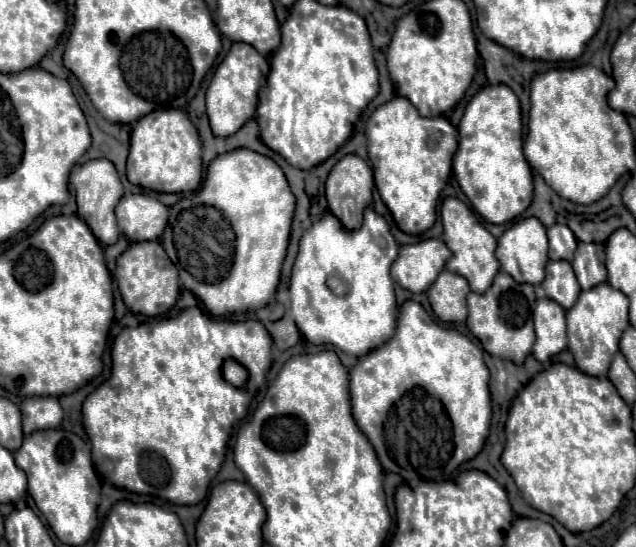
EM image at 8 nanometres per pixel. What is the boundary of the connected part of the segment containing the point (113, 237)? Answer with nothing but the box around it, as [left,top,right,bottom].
[69,159,123,245]

